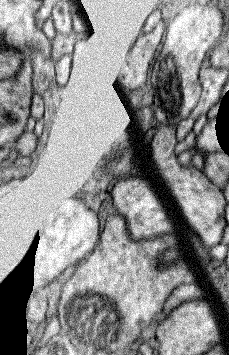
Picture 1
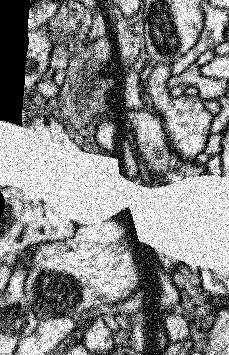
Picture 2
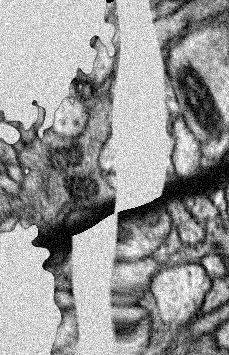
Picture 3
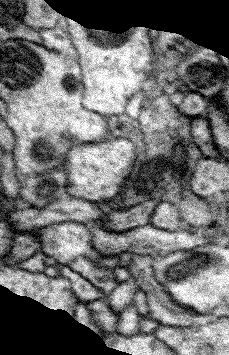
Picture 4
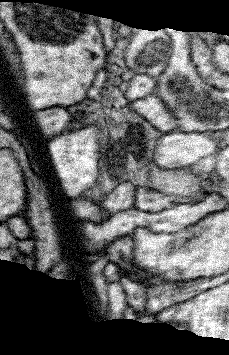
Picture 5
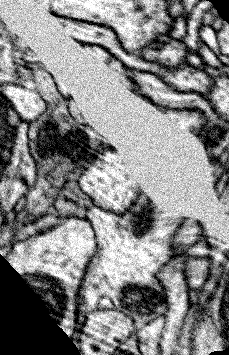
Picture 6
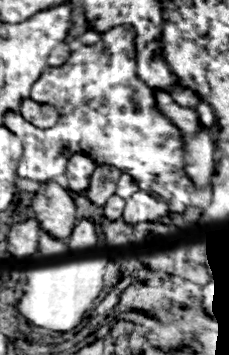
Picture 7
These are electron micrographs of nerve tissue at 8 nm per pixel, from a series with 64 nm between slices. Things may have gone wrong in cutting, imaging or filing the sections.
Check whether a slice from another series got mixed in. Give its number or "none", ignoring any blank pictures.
7

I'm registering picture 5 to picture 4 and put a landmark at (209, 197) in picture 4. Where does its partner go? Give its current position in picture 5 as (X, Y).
(192, 170)

